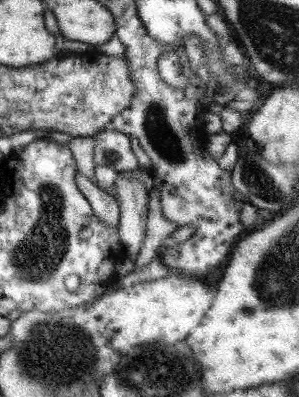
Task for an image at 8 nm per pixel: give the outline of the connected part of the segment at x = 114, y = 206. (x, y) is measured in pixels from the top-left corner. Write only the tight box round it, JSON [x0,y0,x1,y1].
[75,172,121,228]

